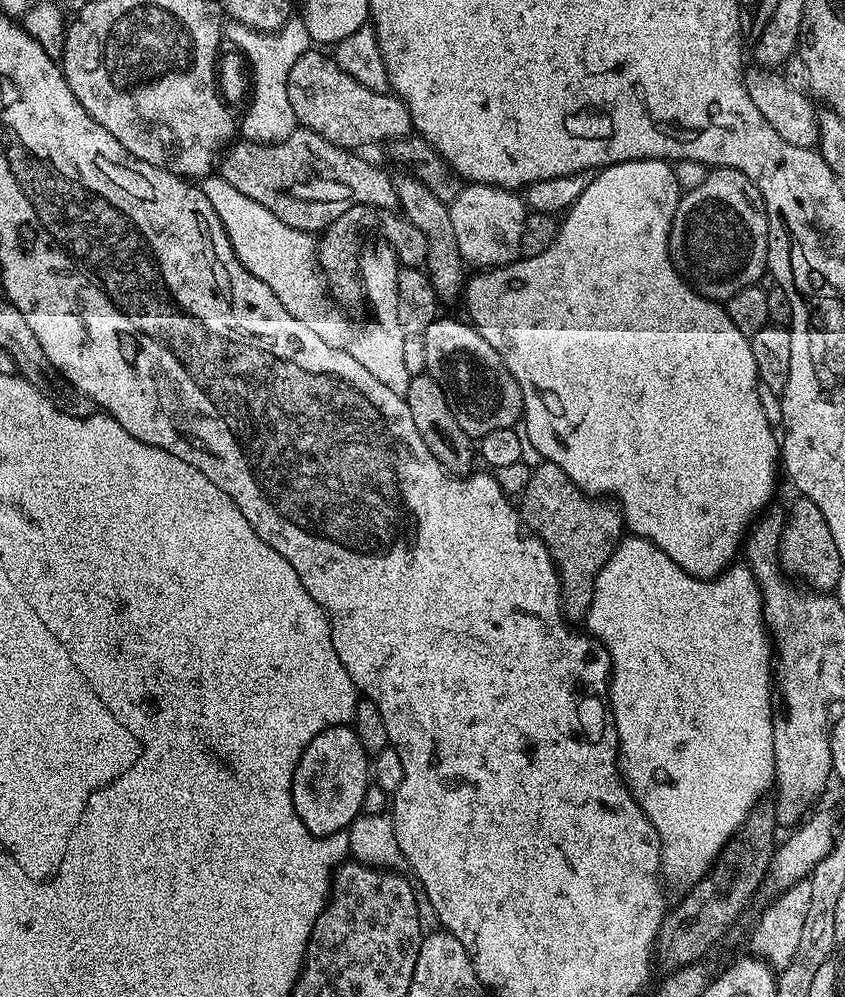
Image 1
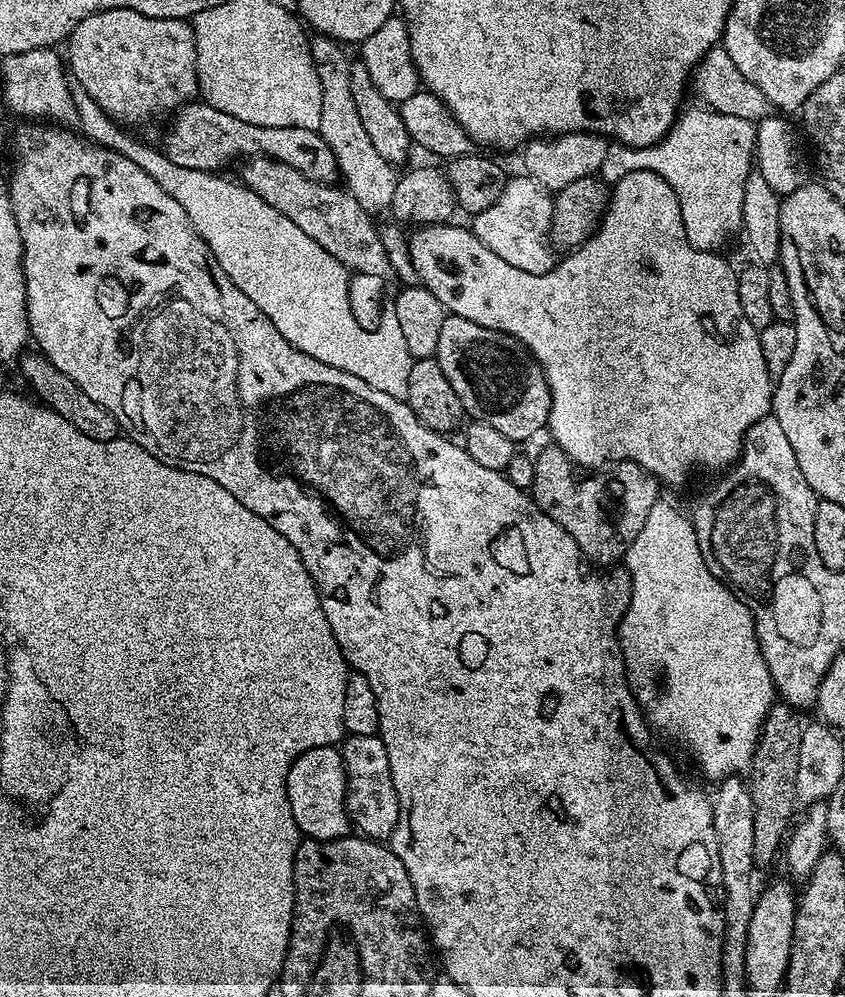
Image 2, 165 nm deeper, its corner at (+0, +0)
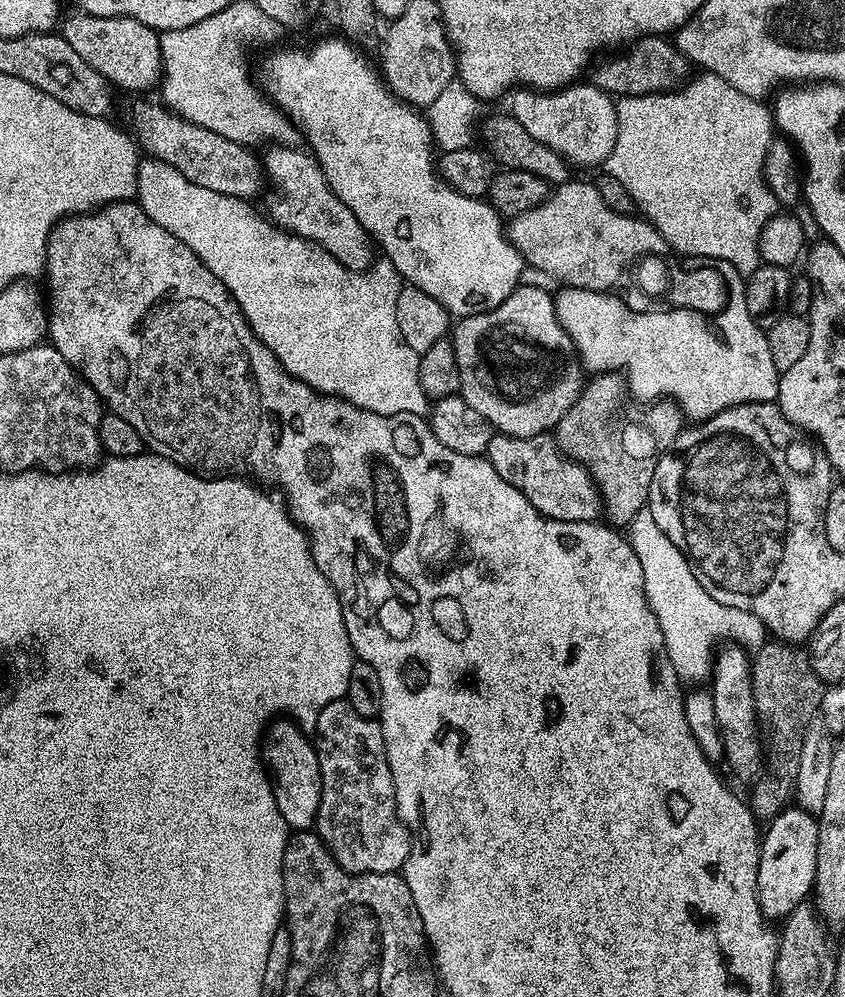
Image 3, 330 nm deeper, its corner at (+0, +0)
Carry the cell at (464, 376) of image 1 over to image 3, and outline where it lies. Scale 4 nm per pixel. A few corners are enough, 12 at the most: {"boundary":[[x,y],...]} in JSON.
{"boundary":[[526,284],[450,328],[459,395],[497,433],[551,433],[586,372]]}

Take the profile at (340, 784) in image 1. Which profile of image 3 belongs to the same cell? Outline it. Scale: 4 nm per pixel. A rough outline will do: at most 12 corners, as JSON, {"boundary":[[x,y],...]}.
{"boundary":[[273,719],[262,756],[289,829],[311,829],[322,798],[316,748]]}

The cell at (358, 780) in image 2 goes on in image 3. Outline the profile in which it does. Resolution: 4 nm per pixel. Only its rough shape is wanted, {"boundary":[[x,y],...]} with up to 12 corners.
{"boundary":[[318,714],[316,835],[347,872],[400,872],[412,833],[379,719]]}

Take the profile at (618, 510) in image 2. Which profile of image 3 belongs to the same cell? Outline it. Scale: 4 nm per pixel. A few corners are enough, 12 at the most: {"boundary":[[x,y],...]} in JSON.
{"boundary":[[593,375],[554,429],[612,526],[645,511],[686,424],[671,399],[630,400]]}

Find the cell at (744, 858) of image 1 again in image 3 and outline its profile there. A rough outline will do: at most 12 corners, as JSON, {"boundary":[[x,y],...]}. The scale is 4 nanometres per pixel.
{"boundary":[[772,638],[750,660],[766,729],[753,816],[789,807],[825,681],[803,647]]}

